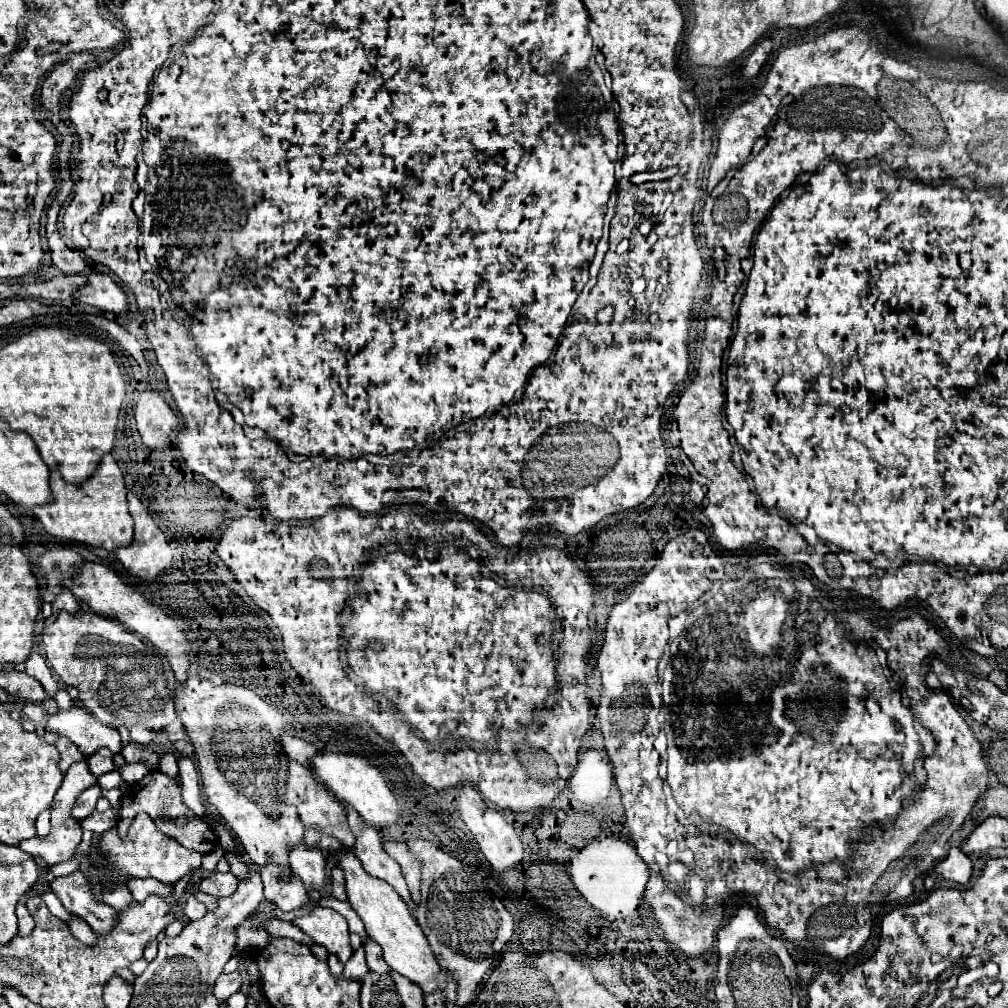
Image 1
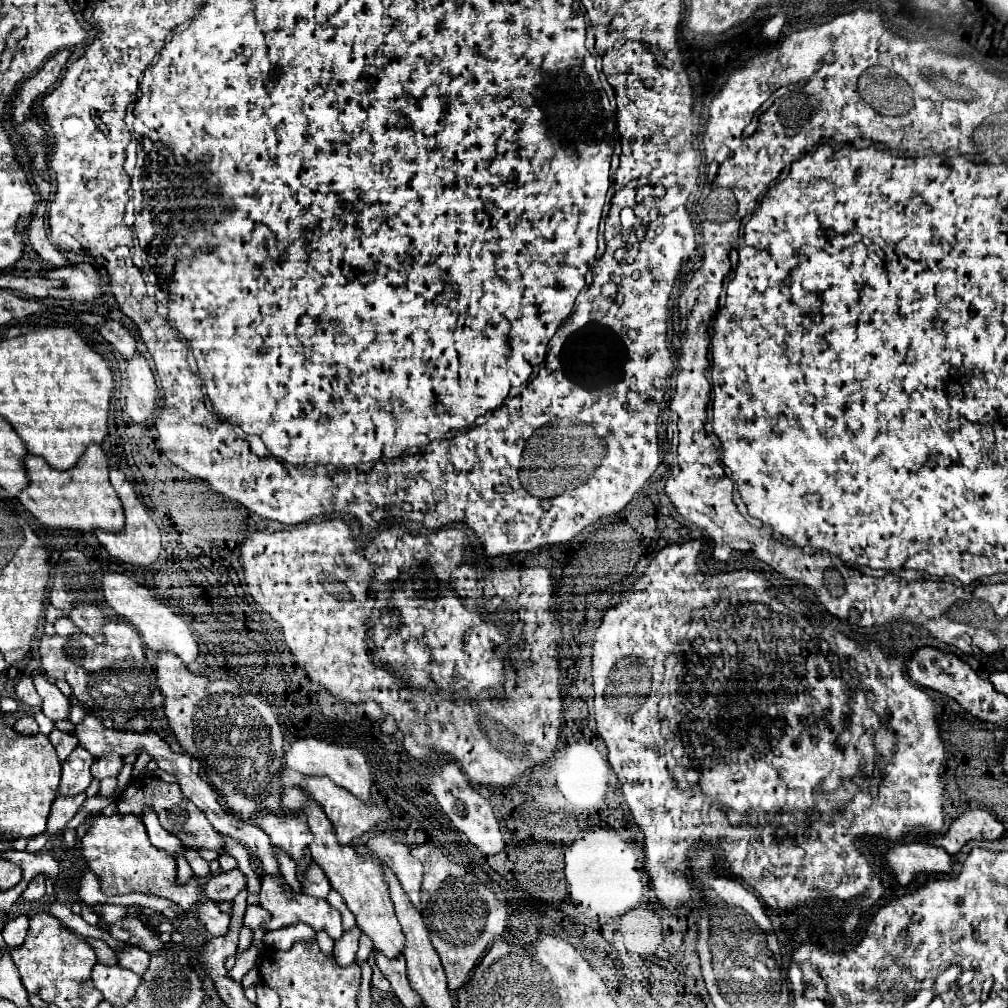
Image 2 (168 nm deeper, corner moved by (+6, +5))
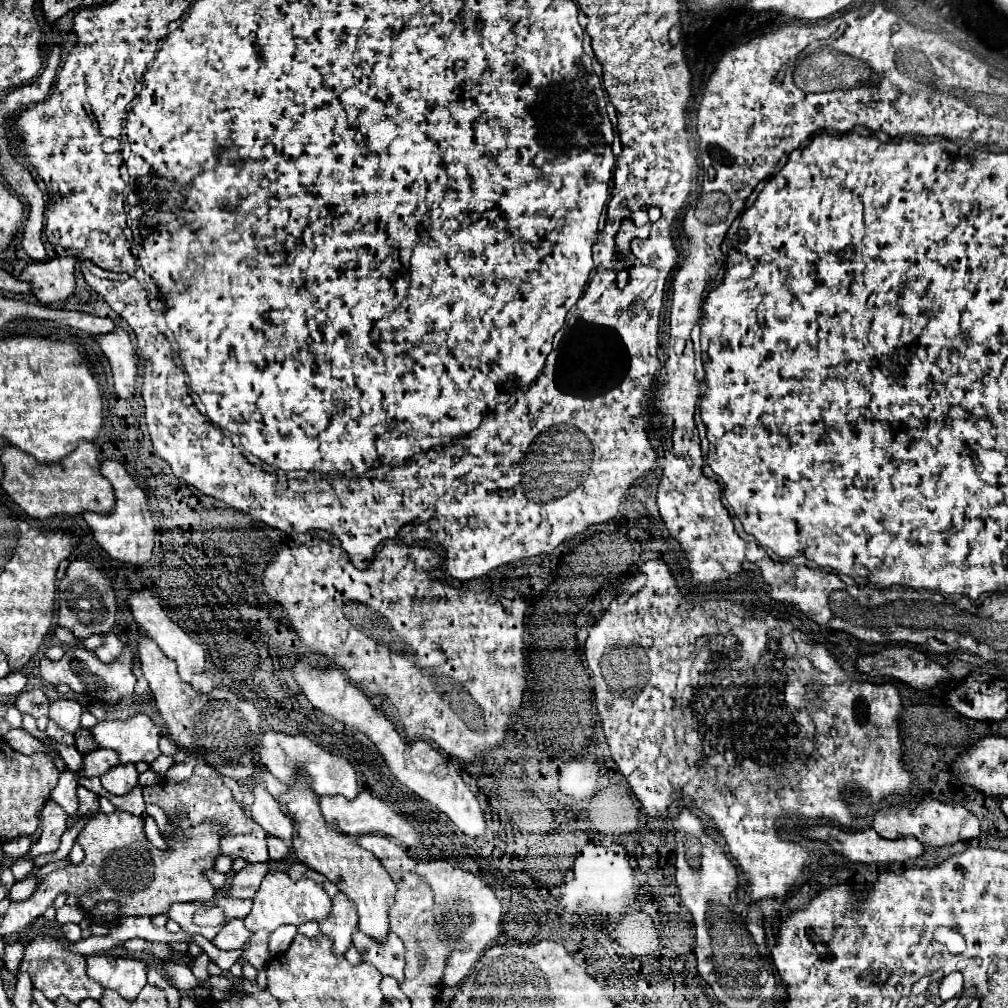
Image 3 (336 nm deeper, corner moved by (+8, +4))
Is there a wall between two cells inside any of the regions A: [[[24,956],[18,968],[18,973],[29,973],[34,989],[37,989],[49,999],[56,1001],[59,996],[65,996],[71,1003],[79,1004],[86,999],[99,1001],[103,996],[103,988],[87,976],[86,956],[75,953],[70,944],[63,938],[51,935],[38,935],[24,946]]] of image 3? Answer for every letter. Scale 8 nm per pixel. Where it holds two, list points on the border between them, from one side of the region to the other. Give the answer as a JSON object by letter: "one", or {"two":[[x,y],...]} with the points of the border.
{"A":"one"}

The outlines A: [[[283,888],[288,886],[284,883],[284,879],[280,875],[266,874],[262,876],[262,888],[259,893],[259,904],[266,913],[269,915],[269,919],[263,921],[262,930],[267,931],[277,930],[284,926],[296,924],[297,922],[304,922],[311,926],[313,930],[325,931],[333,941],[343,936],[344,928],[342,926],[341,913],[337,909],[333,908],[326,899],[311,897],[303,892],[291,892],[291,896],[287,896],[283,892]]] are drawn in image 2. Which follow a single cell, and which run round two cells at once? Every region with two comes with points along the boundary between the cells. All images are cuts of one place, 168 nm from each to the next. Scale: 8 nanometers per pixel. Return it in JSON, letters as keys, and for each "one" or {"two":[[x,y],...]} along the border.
{"A":"one"}

